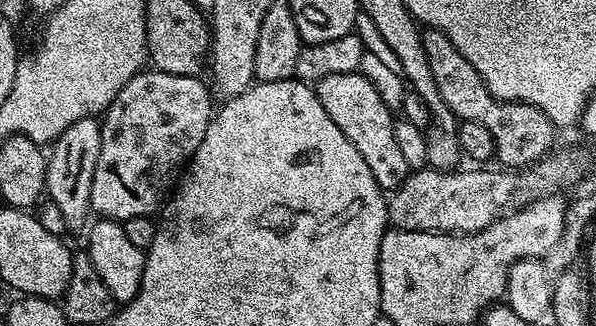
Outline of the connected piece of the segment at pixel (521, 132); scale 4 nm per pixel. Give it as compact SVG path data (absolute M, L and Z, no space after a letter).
M422 30L424 52L428 52L428 68L432 68L432 80L436 80L436 88L440 88L440 96L444 96L444 104L454 113L454 117L463 122L484 124L488 132L492 132L494 153L497 161L506 168L530 168L533 162L538 162L550 150L554 142L556 127L540 108L523 102L499 102L488 92L484 80L480 80L480 72L464 60L464 56L444 36L444 32Z

